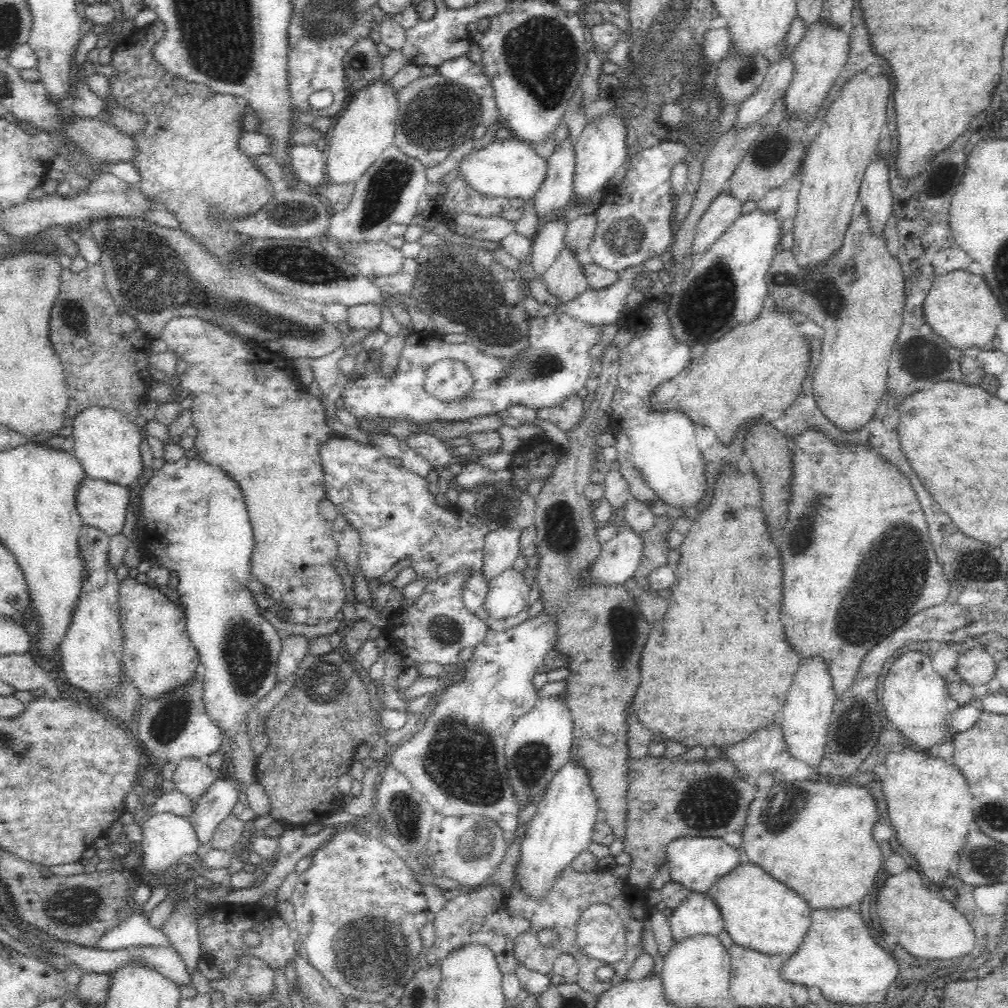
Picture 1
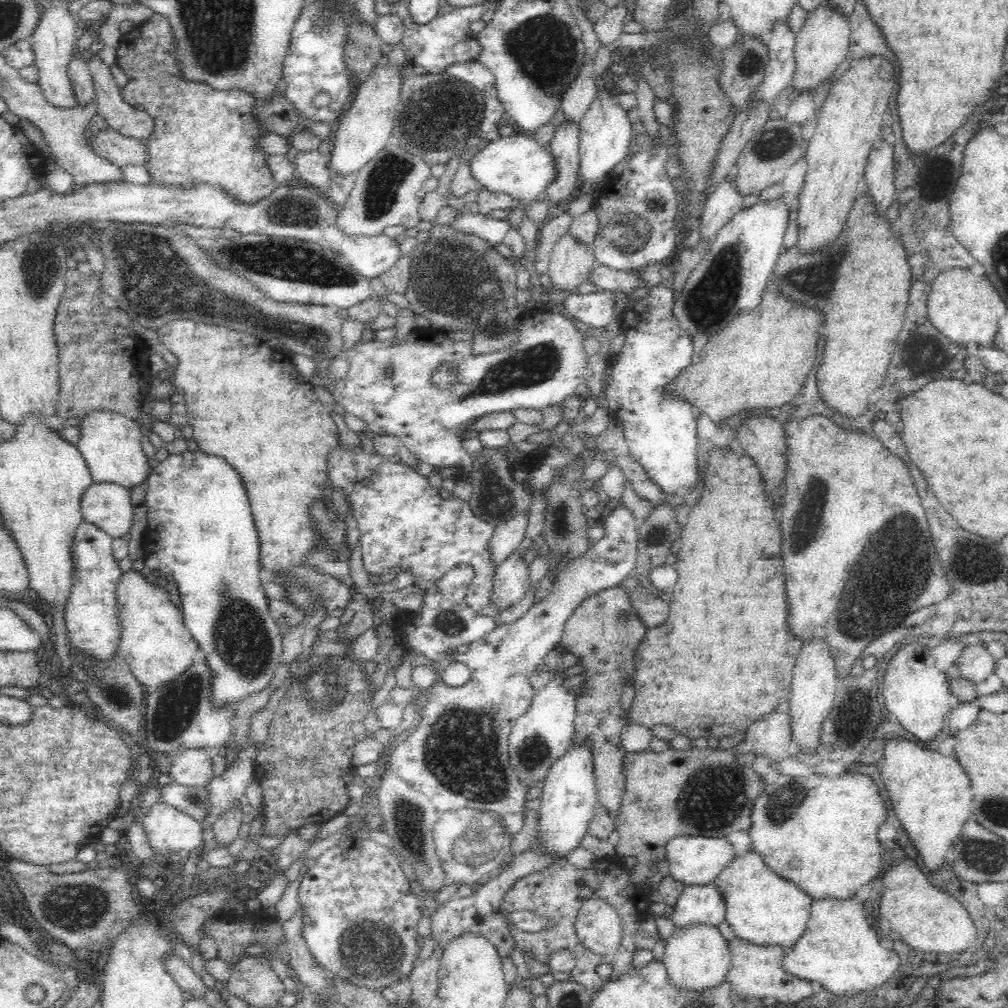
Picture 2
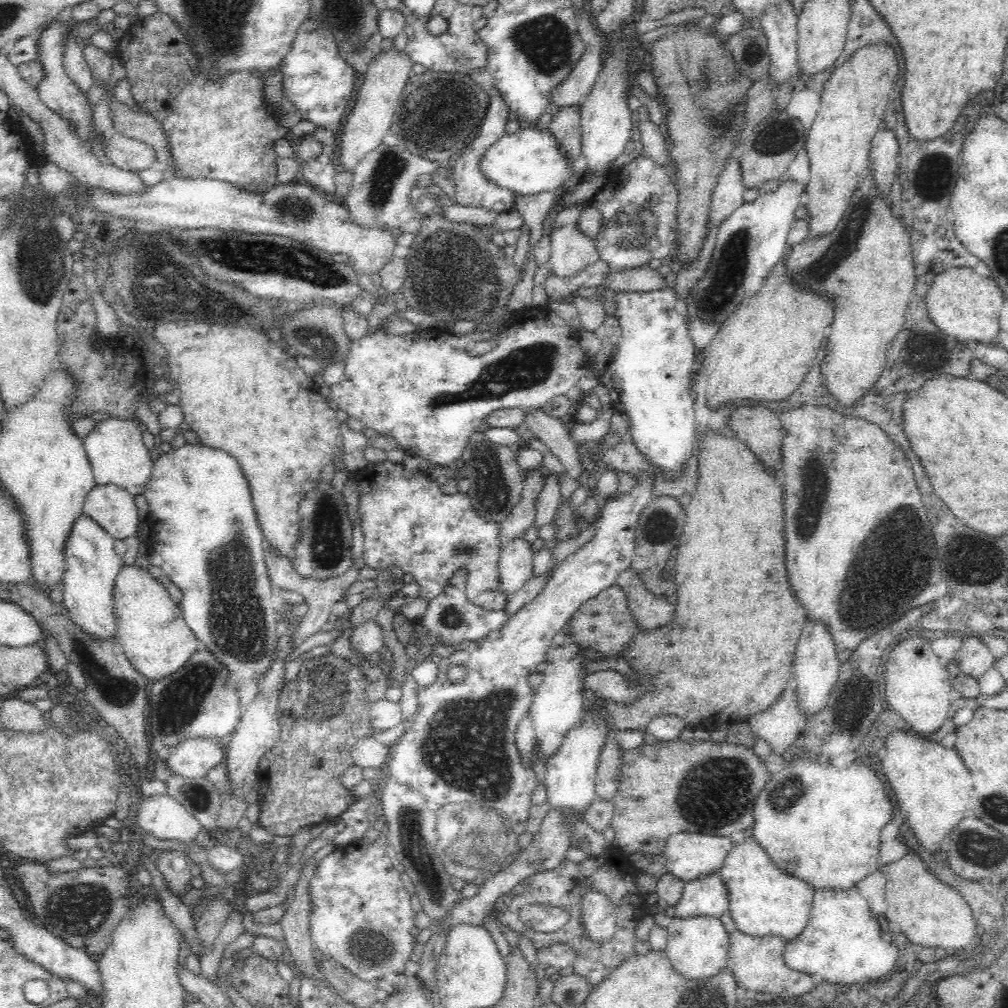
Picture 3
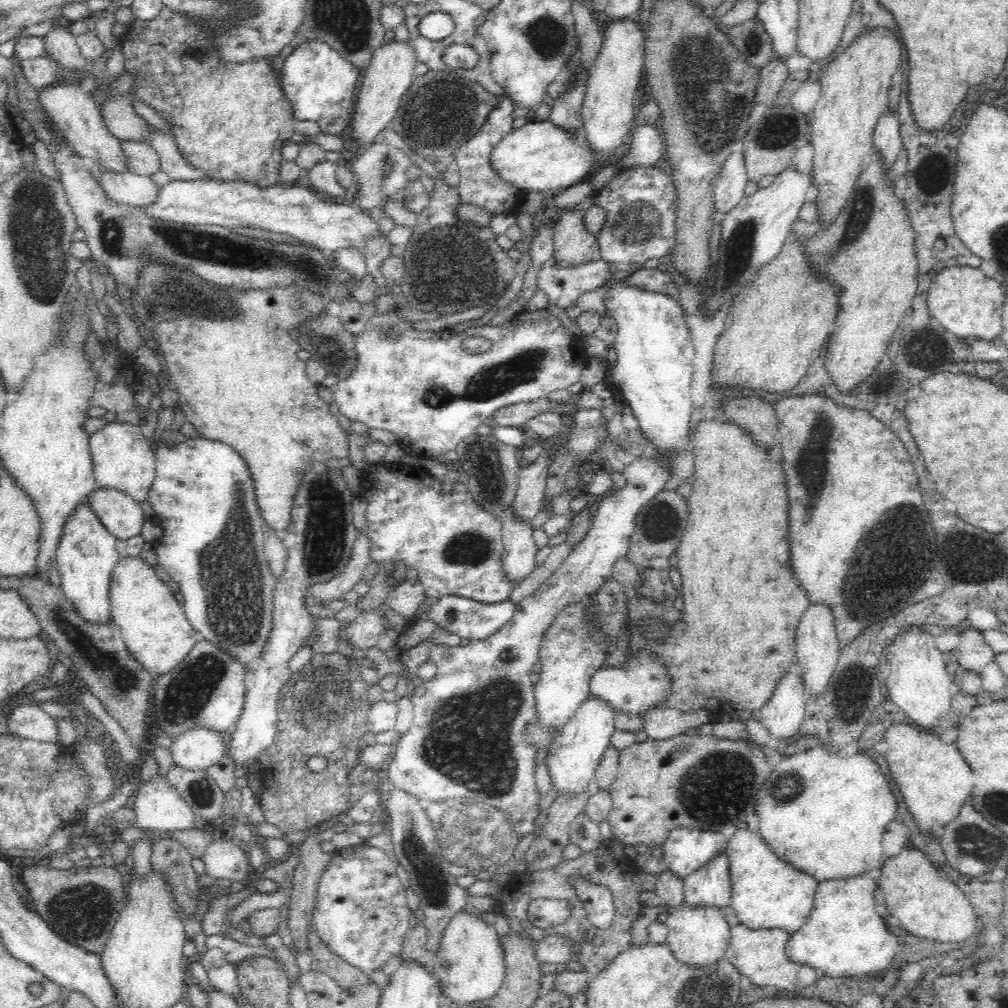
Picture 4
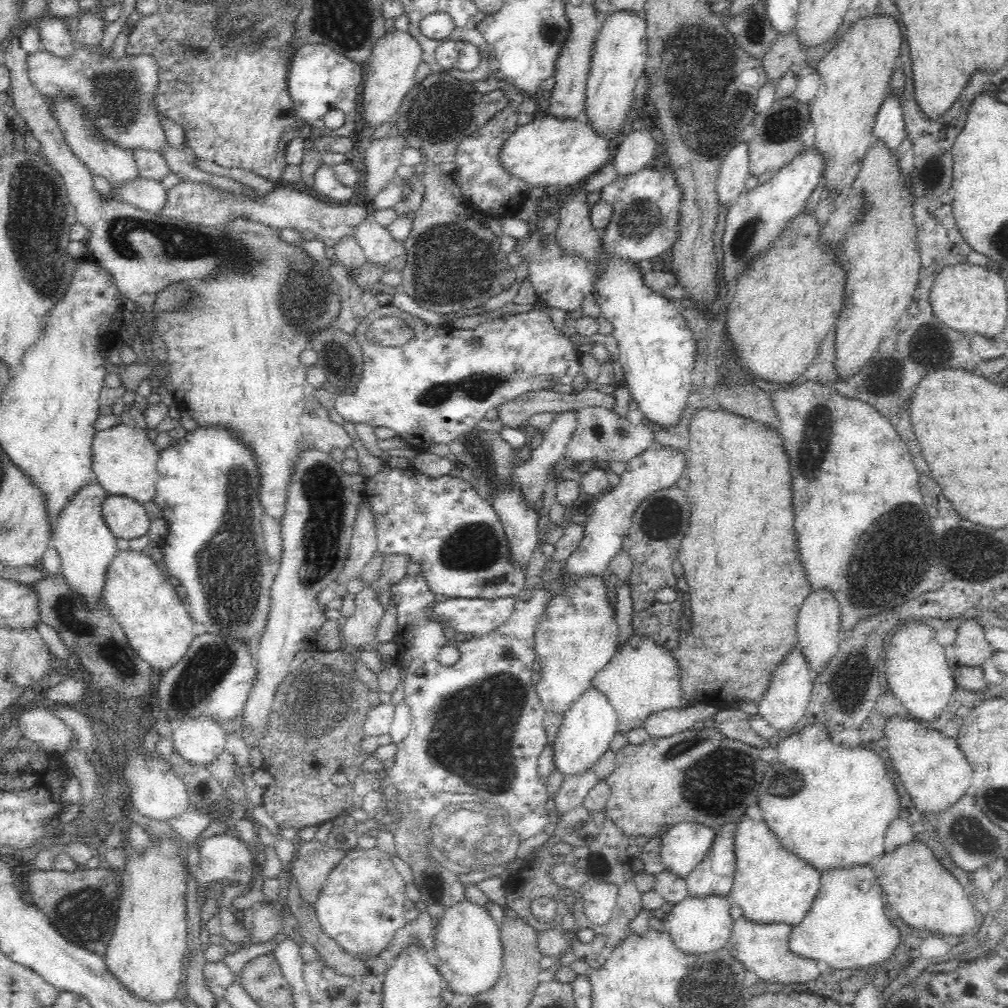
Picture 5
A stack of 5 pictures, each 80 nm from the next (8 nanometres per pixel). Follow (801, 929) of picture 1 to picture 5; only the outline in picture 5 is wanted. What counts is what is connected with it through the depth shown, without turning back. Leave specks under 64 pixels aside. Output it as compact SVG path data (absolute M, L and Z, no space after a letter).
M744 817L739 820L734 845L737 847L736 872L730 893L734 902L742 908L743 916L753 921L786 921L792 926L798 924L809 911L820 888L821 872L818 867L789 850L764 819L751 820Z

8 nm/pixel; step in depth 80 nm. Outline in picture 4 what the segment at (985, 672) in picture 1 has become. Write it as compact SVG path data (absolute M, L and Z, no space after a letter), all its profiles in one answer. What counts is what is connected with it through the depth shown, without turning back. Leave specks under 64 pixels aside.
M964 628L960 640L952 650L960 668L981 672L983 666L994 661L994 651L986 644L983 633L976 628Z

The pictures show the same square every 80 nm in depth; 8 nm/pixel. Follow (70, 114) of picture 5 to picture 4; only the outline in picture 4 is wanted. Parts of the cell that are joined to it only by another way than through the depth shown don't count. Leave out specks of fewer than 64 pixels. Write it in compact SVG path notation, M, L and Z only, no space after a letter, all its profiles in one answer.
M57 85L56 87L40 90L41 102L45 110L60 129L62 137L74 150L74 153L82 159L86 159L93 164L96 162L101 172L108 174L128 174L128 156L126 155L123 143L114 139L104 127L102 116L94 101L90 99L87 92L82 89L74 89L68 85Z

